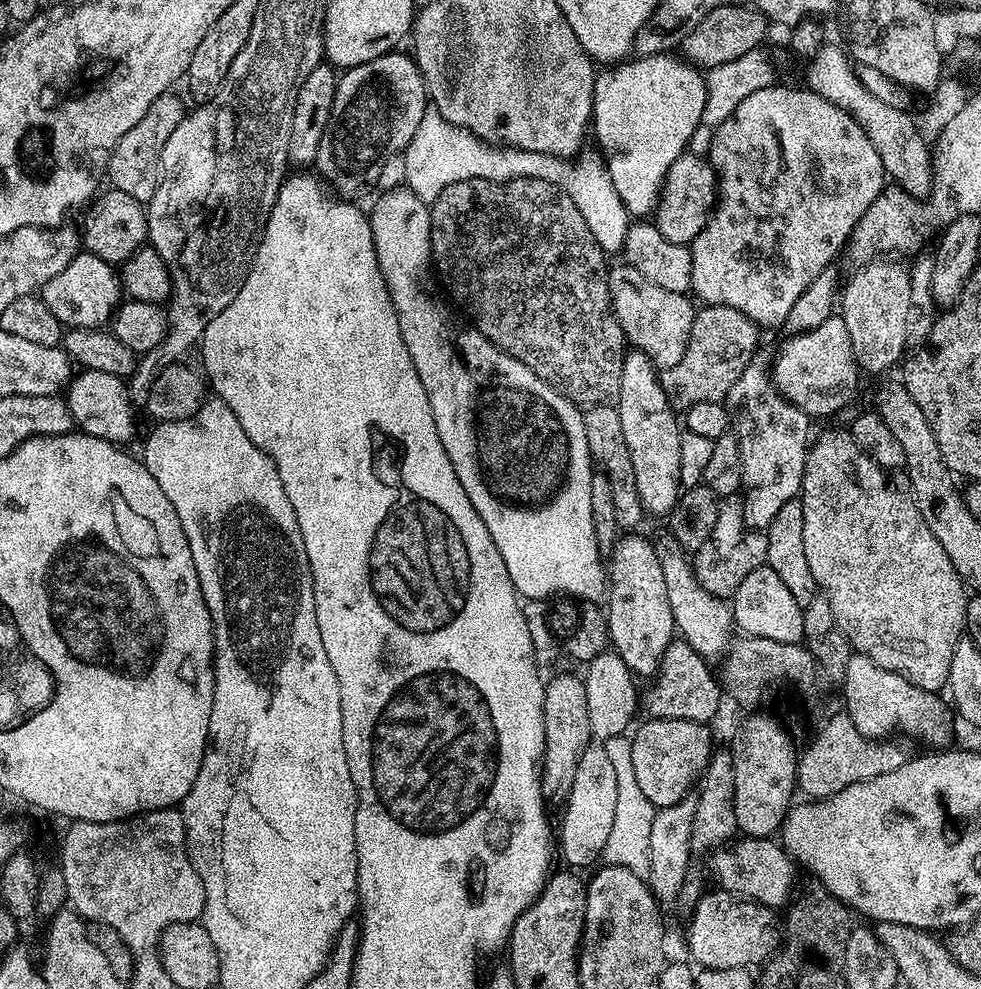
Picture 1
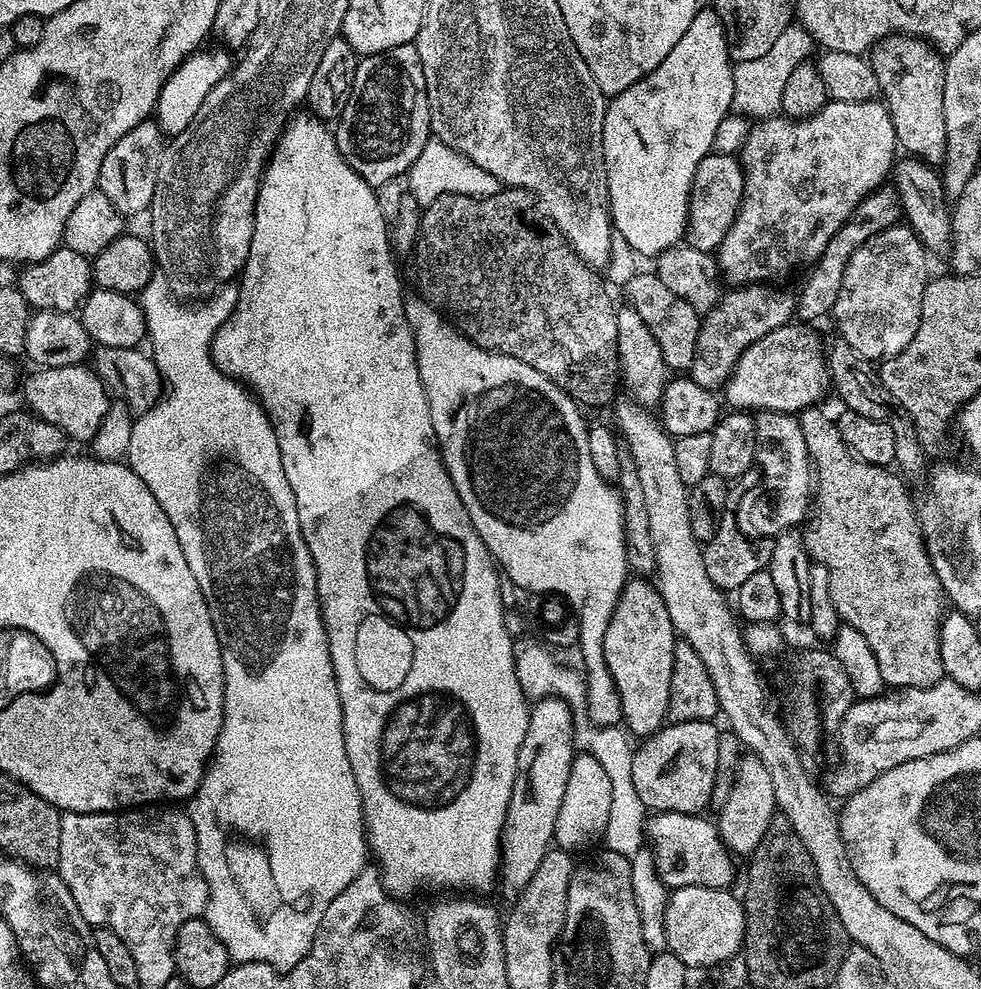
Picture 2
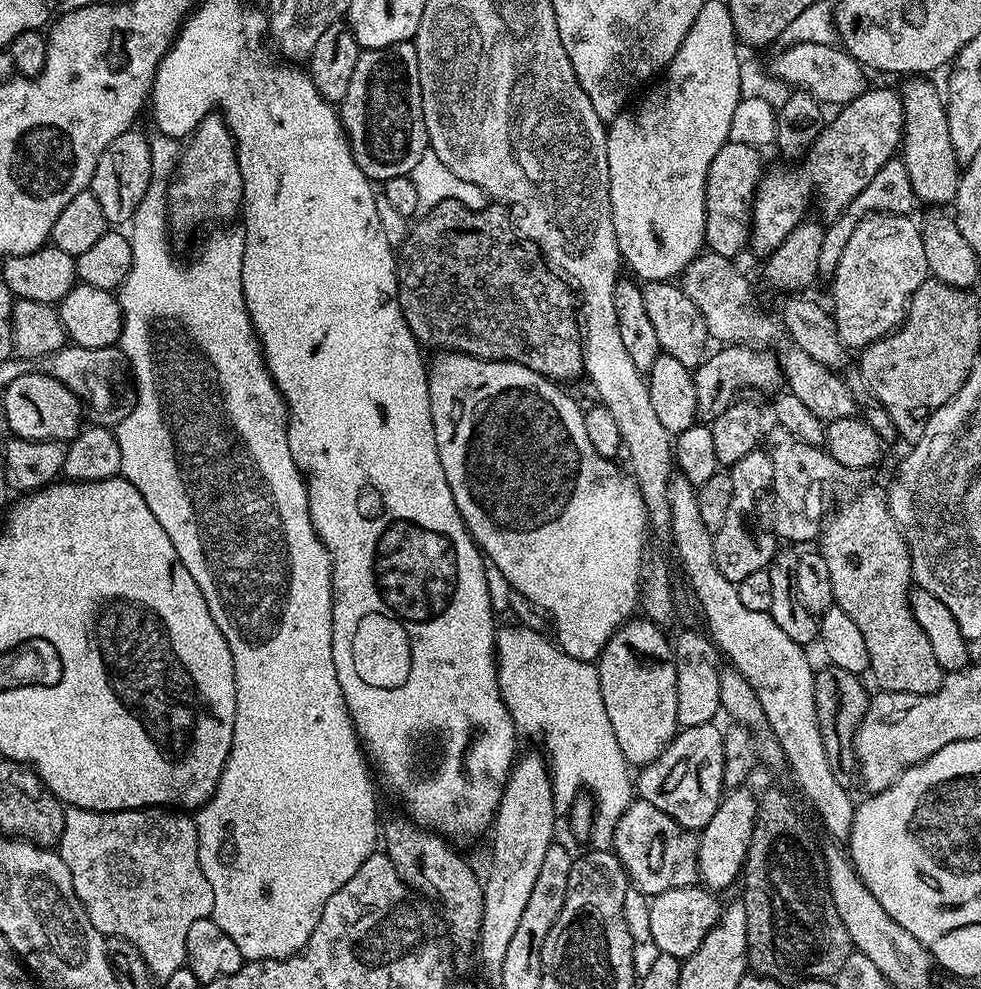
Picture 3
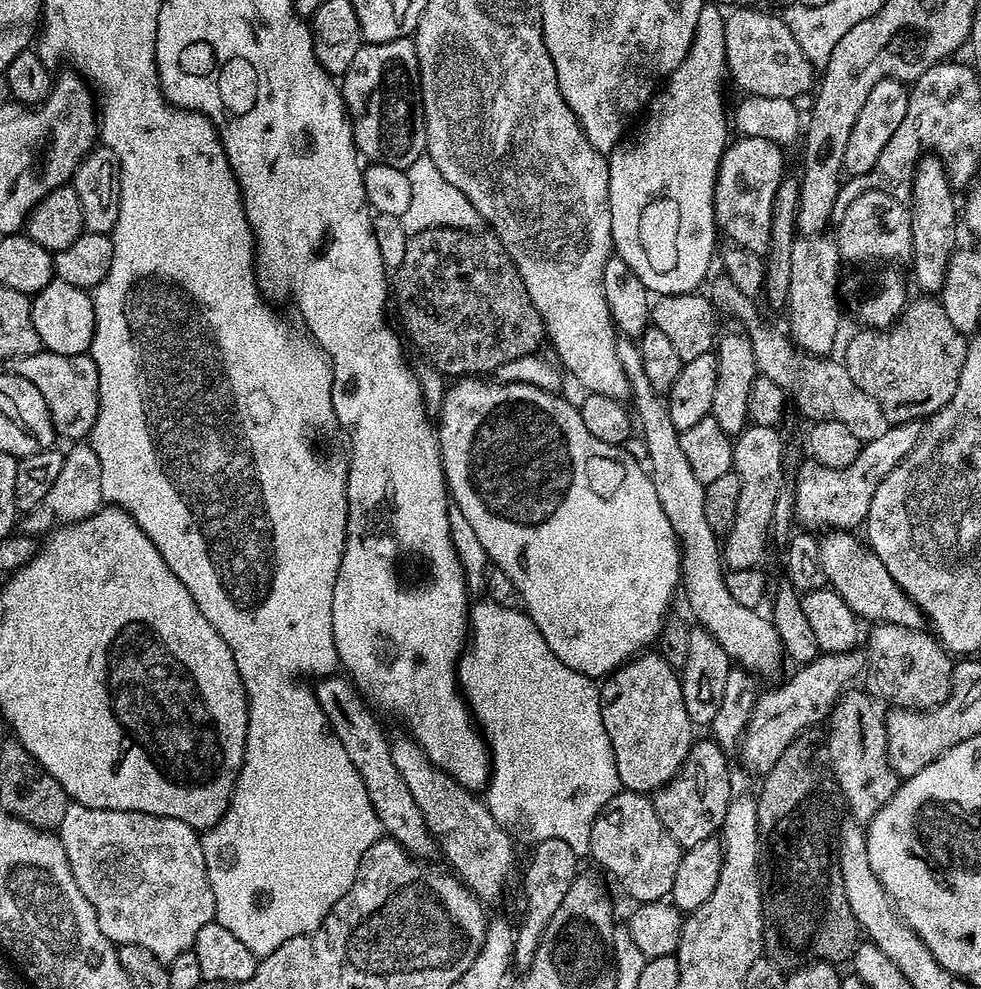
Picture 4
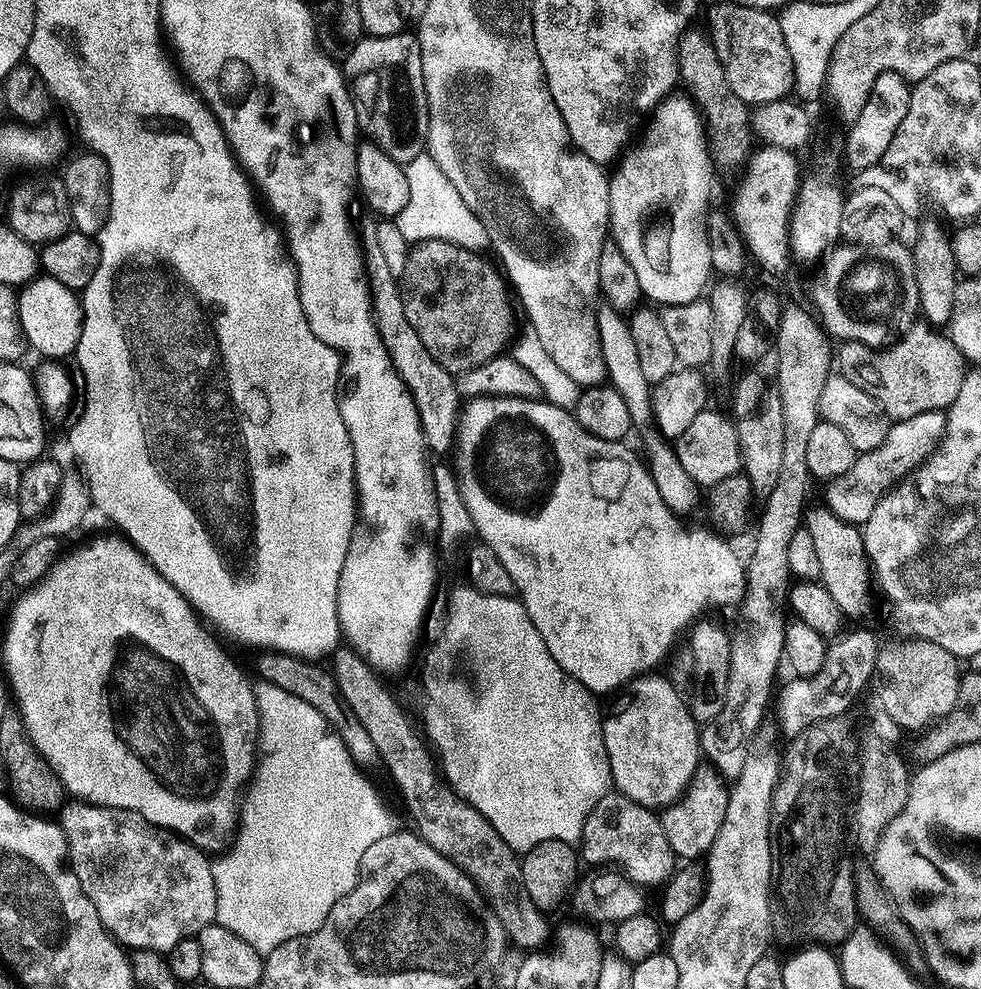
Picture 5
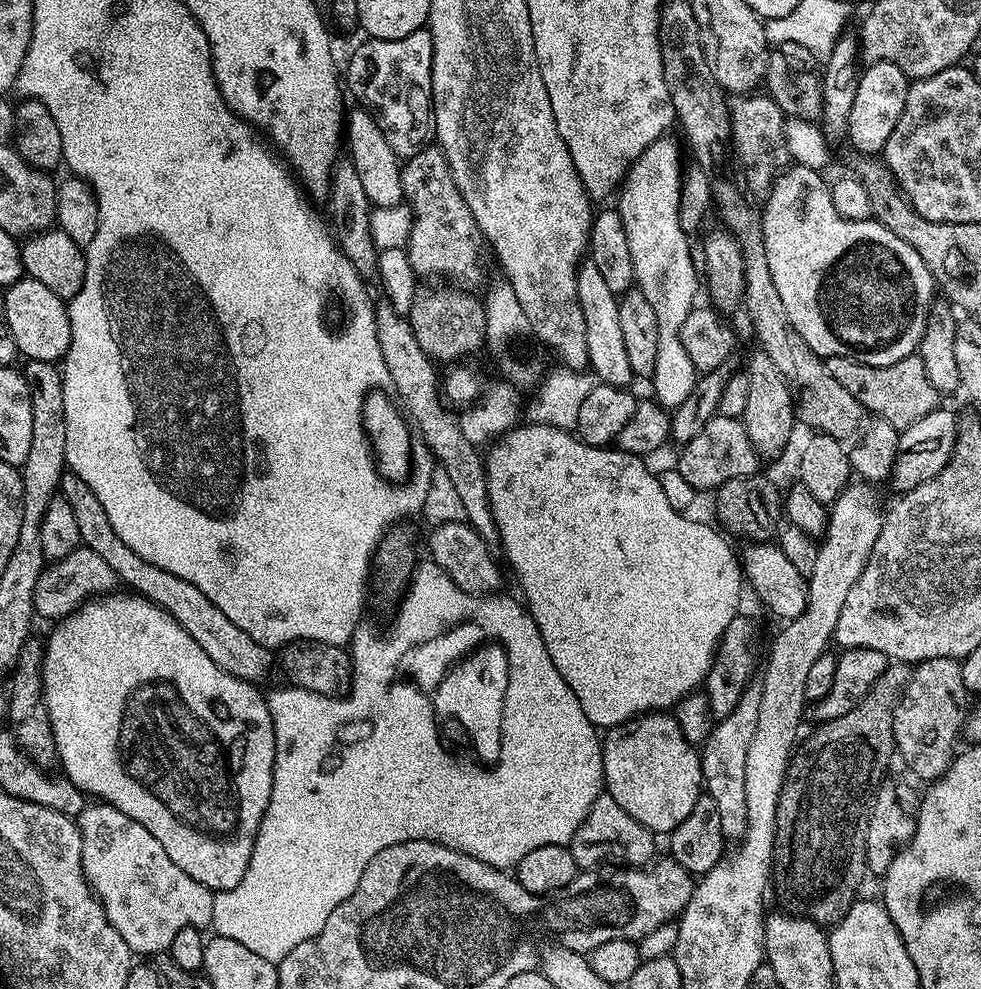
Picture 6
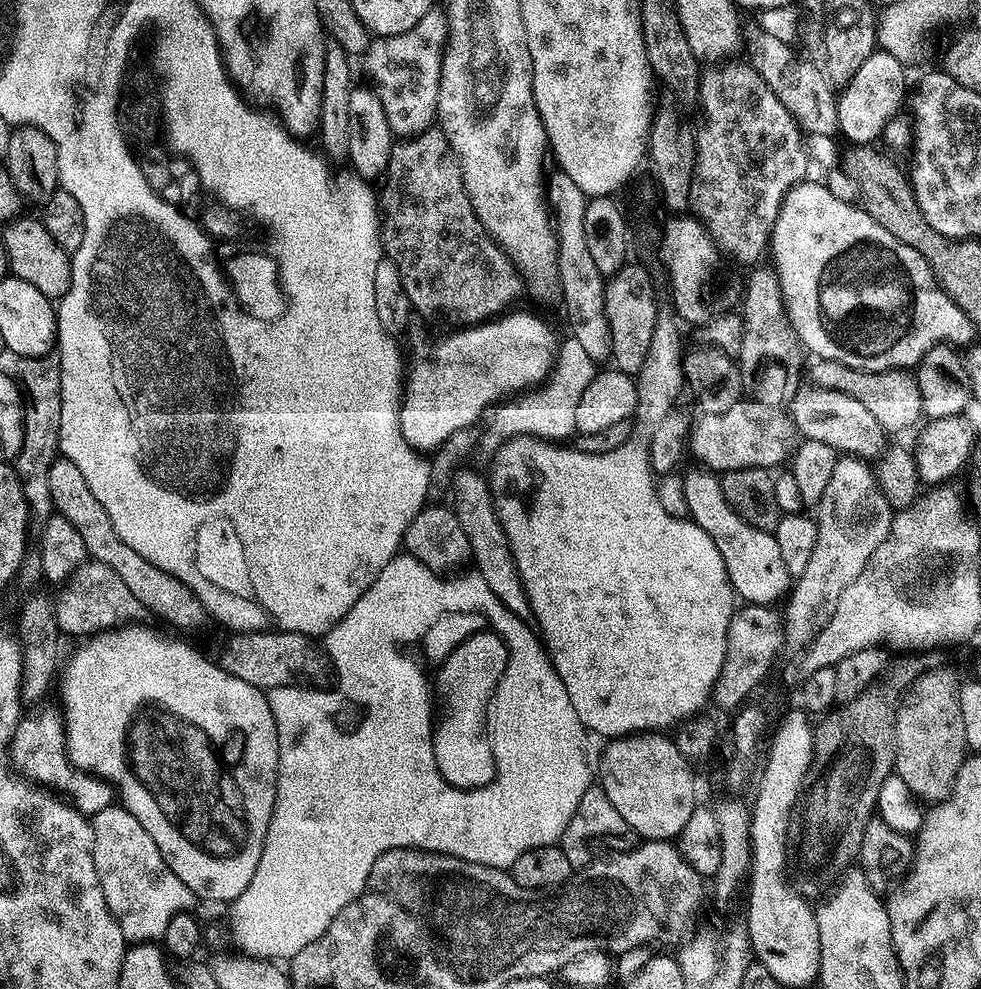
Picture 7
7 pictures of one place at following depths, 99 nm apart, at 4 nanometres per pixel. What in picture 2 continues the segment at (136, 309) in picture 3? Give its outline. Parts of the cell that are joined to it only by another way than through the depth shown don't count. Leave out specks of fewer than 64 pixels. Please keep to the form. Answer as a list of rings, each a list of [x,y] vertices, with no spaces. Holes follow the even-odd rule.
[[[159,274],[153,275],[152,281],[139,293],[138,303],[144,312],[144,326],[150,340],[152,336],[150,355],[166,385],[166,395],[157,399],[151,410],[139,413],[133,419],[126,463],[134,470],[134,474],[138,474],[138,478],[142,478],[142,482],[146,482],[150,494],[158,498],[162,510],[166,510],[166,518],[170,518],[170,526],[174,526],[174,534],[178,534],[182,554],[186,554],[186,562],[190,562],[194,578],[198,578],[198,586],[208,603],[214,630],[218,634],[222,649],[222,730],[218,734],[218,742],[212,751],[212,759],[208,762],[202,782],[186,804],[186,811],[196,835],[198,866],[208,884],[208,905],[204,907],[202,918],[208,923],[210,930],[214,930],[222,946],[226,946],[229,957],[236,964],[262,962],[273,964],[277,970],[287,970],[311,950],[314,934],[322,922],[322,914],[326,914],[326,906],[330,906],[330,902],[334,902],[334,898],[338,898],[338,894],[342,894],[342,890],[346,890],[346,886],[354,882],[354,878],[366,866],[367,860],[364,859],[369,859],[370,849],[364,830],[364,811],[358,782],[354,782],[354,770],[350,770],[350,758],[346,758],[344,715],[324,620],[320,617],[320,600],[316,596],[316,567],[298,526],[298,510],[294,494],[290,490],[290,482],[286,482],[286,470],[282,470],[278,438],[274,434],[272,423],[268,421],[268,413],[259,400],[241,381],[227,376],[212,360],[212,339],[216,337],[217,330],[232,317],[232,312],[236,309],[236,293],[235,287],[224,286],[203,302],[181,302],[173,296],[167,282]]]

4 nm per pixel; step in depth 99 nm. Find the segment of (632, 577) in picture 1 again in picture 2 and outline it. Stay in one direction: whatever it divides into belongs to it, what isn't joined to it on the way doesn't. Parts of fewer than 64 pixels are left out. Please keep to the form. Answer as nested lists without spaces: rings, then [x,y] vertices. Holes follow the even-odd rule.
[[[648,578],[629,579],[620,591],[610,626],[604,631],[602,649],[621,700],[623,727],[633,737],[647,738],[665,723],[677,639],[676,628],[670,622],[660,589]]]

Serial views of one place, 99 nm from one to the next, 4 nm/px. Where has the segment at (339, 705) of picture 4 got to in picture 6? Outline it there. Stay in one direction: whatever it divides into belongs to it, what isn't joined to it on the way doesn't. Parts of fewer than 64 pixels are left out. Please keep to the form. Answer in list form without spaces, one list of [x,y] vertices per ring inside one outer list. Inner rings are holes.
[[[71,470],[65,471],[59,482],[58,492],[66,502],[70,502],[70,510],[74,510],[74,522],[78,522],[81,545],[94,550],[98,558],[103,558],[106,566],[114,570],[116,579],[121,585],[129,584],[132,587],[129,589],[145,596],[147,600],[152,600],[158,607],[165,608],[194,638],[194,642],[198,642],[198,646],[206,650],[210,662],[214,662],[222,670],[253,682],[261,682],[260,680],[267,678],[272,664],[274,668],[274,656],[268,653],[271,651],[254,638],[250,638],[246,630],[234,626],[234,622],[230,622],[230,618],[226,618],[226,614],[222,614],[222,610],[218,610],[218,606],[214,606],[214,602],[210,602],[210,598],[206,598],[206,594],[202,594],[198,586],[134,554],[134,550],[130,550],[130,546],[126,546],[126,542],[122,542],[118,534],[114,534],[110,526],[110,518],[106,518],[106,510],[102,510],[102,502],[94,498],[94,490],[90,490],[90,486],[82,482],[82,478],[75,476]]]

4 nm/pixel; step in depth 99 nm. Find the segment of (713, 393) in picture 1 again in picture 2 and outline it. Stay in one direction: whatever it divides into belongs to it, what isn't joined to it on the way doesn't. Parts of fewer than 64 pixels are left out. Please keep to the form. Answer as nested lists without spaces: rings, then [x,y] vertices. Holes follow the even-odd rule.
[[[752,284],[725,291],[719,303],[703,313],[698,346],[690,369],[690,378],[698,382],[698,386],[723,389],[736,369],[741,354],[754,342],[758,342],[758,338],[770,334],[770,330],[778,330],[793,319],[796,296],[788,292],[768,293],[768,290],[763,284]]]

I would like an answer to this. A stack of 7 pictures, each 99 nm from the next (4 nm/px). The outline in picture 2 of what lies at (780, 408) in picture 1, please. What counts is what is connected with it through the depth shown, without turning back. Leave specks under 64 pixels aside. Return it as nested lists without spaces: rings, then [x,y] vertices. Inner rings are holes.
[[[790,412],[755,413],[756,421],[756,463],[762,473],[763,487],[772,491],[772,513],[764,516],[760,524],[765,533],[779,534],[795,529],[805,523],[814,495],[814,469],[812,459],[806,450],[806,438],[802,438],[799,419]]]

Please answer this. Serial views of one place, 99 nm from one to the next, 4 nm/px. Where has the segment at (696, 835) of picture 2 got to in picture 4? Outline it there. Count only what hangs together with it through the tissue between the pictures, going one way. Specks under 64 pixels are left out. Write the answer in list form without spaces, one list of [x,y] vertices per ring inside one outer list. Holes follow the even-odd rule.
[[[621,790],[612,796],[594,818],[586,843],[591,859],[596,859],[633,896],[633,901],[663,900],[671,893],[682,849],[662,826],[645,793]]]

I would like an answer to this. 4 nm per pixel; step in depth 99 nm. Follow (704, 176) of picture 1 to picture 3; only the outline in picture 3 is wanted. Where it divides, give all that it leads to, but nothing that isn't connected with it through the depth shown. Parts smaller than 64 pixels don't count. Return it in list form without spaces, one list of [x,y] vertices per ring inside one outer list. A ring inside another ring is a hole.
[[[731,142],[714,154],[706,174],[704,195],[704,243],[709,253],[736,258],[743,248],[749,247],[752,205],[762,175],[759,154],[755,147]]]

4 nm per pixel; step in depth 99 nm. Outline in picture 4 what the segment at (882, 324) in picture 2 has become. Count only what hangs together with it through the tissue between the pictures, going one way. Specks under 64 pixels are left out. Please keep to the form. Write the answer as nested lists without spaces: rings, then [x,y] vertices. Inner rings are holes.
[[[867,192],[862,198],[854,198],[850,206],[846,206],[846,215],[842,222],[835,225],[834,239],[841,257],[848,260],[884,260],[880,262],[896,262],[911,257],[912,254],[912,218],[909,209],[901,201],[885,192]]]

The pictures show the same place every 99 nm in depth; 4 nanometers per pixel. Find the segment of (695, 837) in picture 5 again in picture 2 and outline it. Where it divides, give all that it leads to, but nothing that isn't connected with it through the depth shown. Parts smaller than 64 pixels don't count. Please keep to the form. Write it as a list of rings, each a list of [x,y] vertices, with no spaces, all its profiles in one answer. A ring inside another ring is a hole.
[[[691,720],[690,722],[665,723],[658,731],[643,741],[644,744],[632,754],[630,774],[634,778],[634,790],[638,790],[638,798],[642,798],[645,809],[658,812],[687,812],[700,814],[712,803],[712,791],[718,770],[718,738],[719,727],[711,720]]]

